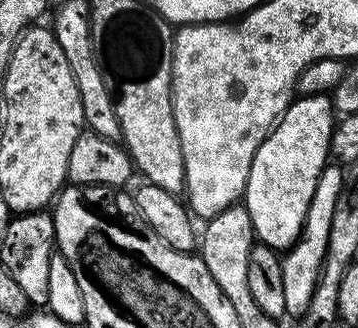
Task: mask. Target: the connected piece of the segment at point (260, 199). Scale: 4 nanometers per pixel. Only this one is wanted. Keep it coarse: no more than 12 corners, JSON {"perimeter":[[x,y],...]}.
{"perimeter":[[292,100],[257,147],[254,236],[298,241],[328,166],[333,101]]}

